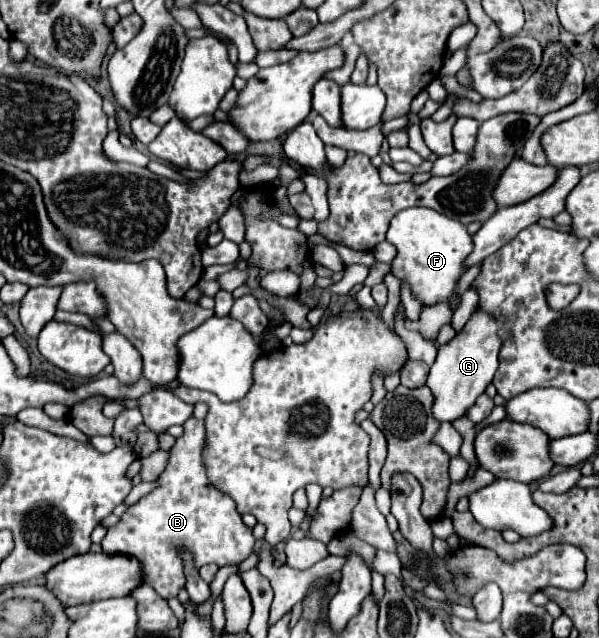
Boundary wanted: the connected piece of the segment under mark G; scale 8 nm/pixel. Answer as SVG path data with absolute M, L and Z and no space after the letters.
M476 312L472 314L472 318L466 322L464 330L458 336L454 336L448 344L438 348L438 358L430 366L428 388L432 390L434 396L432 414L440 424L454 422L466 416L476 398L492 382L494 372L498 368L498 352L502 348L502 340L504 340L502 326L490 314Z

